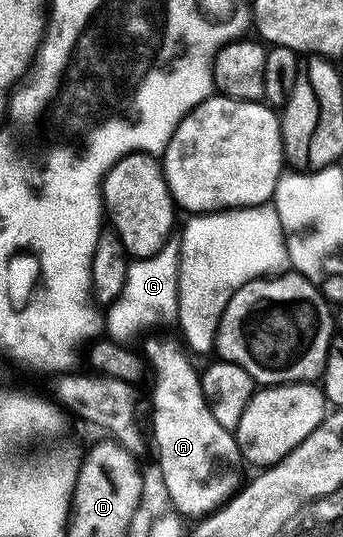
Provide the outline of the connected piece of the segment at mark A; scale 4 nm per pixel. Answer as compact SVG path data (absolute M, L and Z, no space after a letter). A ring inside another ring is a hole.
M151 338L144 344L143 350L147 353L147 356L145 355L146 361L151 361L151 370L155 373L155 387L151 390L151 438L155 441L156 452L159 453L159 474L163 477L163 486L167 489L167 494L171 497L172 504L176 506L172 507L174 507L180 515L186 516L188 519L190 519L189 517L195 518L194 520L202 519L204 516L218 510L232 494L240 489L241 481L239 482L239 474L231 467L237 464L240 465L241 455L239 453L239 446L235 442L234 433L225 428L221 428L221 424L217 424L217 419L213 417L213 412L209 408L209 404L203 395L203 380L200 371L198 369L195 371L195 366L190 362L192 359L189 357L184 343L179 340L174 342L171 338Z

